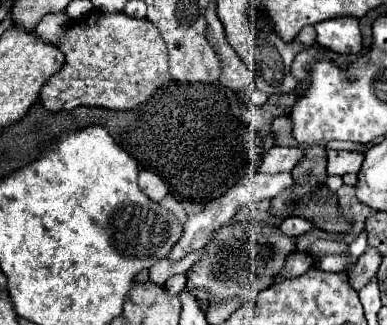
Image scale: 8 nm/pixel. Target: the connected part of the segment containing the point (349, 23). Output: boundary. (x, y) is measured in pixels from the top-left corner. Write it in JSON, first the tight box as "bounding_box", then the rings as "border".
{"bounding_box":[315,18,361,54],"border":[[[331,18],[315,26],[321,48],[337,54],[357,54],[361,50],[361,30],[357,18]]]}

